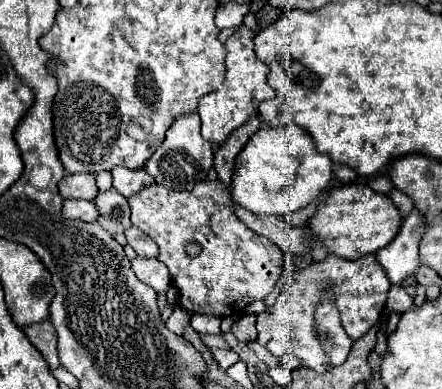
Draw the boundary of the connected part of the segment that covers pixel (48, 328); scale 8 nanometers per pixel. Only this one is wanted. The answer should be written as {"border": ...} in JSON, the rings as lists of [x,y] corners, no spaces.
{"border":[[[44,320],[40,324],[26,326],[24,332],[26,332],[28,340],[42,352],[42,356],[46,358],[46,362],[52,370],[62,368],[58,350],[56,350],[56,330],[52,330],[52,324],[48,324],[48,320]]]}

